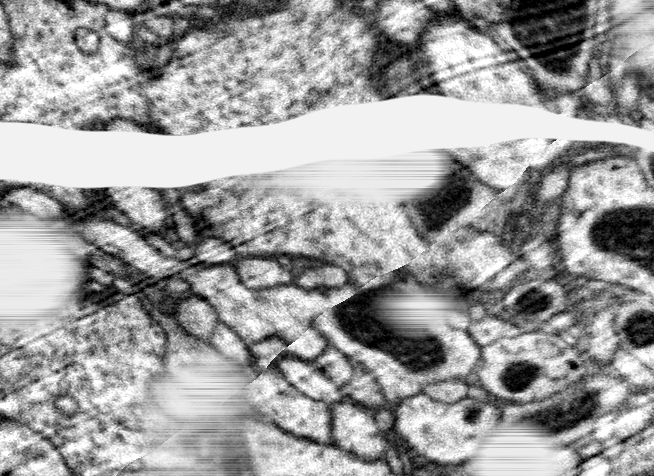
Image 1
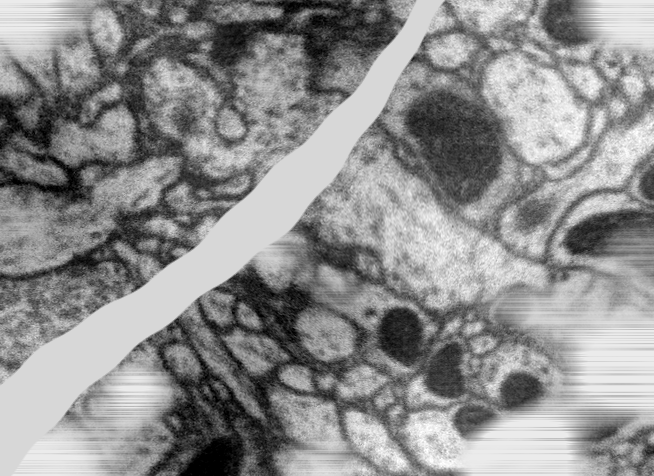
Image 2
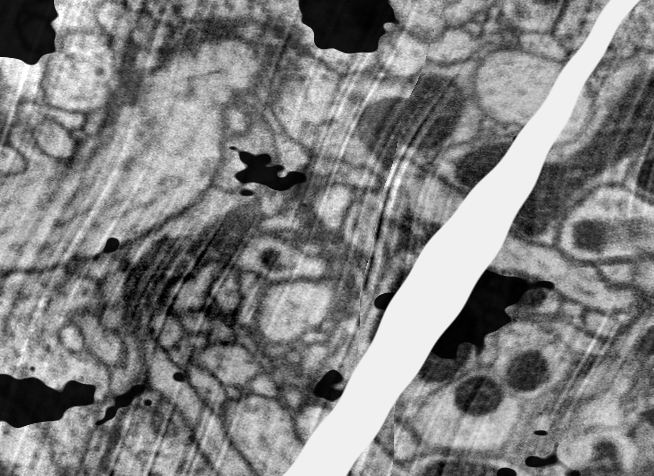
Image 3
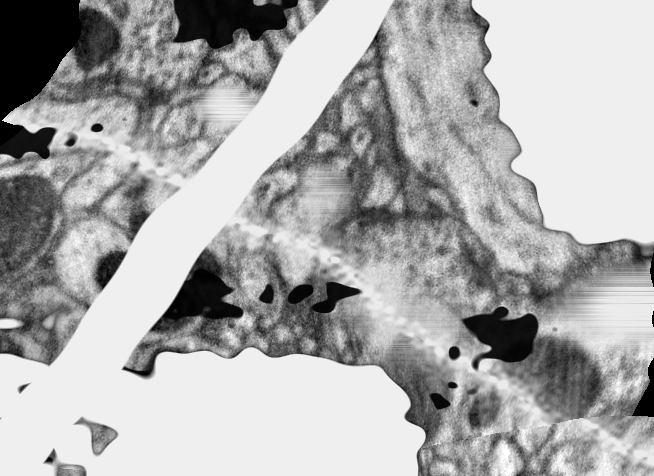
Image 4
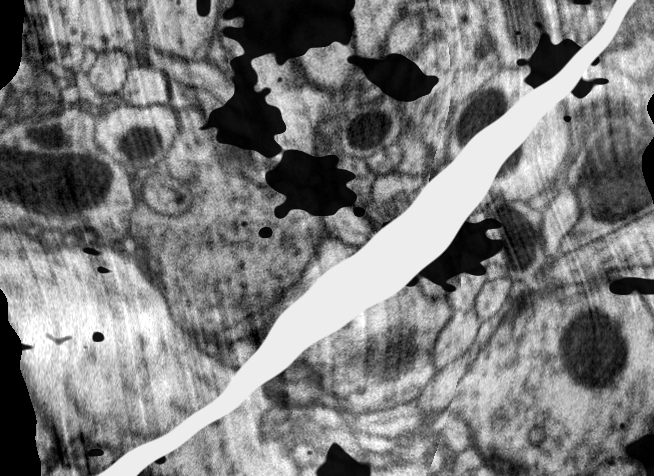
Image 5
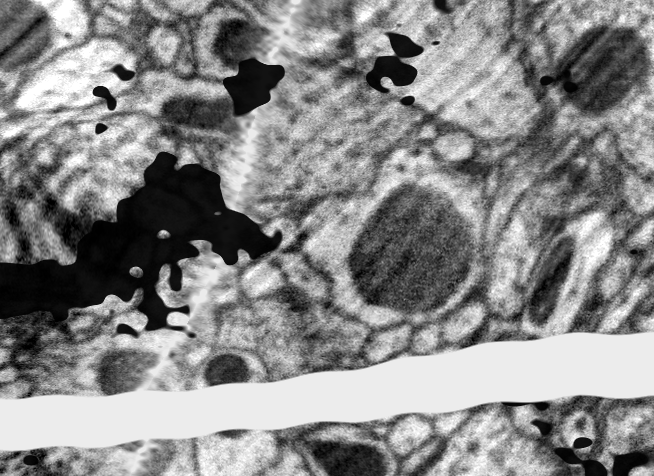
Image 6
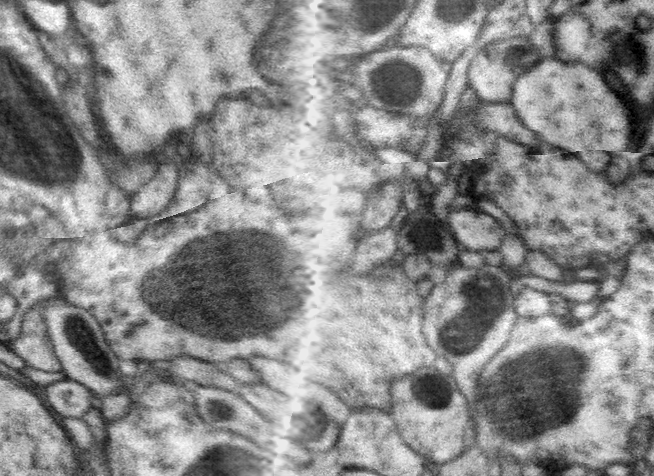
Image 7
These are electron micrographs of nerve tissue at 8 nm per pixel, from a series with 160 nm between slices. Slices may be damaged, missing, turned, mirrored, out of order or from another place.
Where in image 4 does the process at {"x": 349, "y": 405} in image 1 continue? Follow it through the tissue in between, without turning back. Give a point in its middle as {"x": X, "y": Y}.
{"x": 85, "y": 190}

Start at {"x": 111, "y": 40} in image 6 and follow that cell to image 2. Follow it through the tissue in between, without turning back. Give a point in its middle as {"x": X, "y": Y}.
{"x": 540, "y": 116}

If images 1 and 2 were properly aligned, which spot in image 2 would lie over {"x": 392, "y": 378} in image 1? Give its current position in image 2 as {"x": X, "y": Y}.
{"x": 404, "y": 385}

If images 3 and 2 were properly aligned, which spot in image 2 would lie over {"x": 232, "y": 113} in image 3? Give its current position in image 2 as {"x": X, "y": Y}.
{"x": 226, "y": 94}

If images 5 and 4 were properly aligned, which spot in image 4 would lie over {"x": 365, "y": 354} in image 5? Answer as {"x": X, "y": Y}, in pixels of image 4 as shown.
{"x": 318, "y": 164}

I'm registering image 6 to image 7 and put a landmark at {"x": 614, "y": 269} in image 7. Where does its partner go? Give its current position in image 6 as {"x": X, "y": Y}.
{"x": 56, "y": 252}

